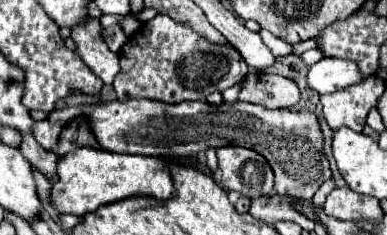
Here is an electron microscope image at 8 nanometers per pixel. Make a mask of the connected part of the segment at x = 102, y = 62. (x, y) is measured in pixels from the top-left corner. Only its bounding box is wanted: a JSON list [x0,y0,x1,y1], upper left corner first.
[71,19,119,85]

